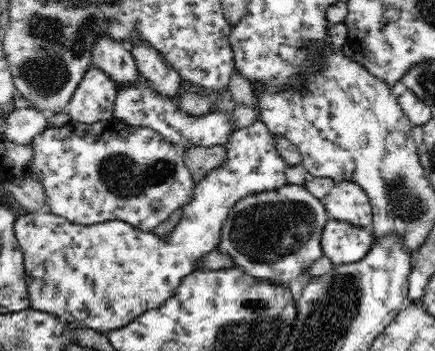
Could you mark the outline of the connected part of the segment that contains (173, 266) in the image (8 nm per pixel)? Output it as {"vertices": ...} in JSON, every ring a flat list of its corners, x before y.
{"vertices":[[257,120,247,128,235,129,225,146,225,162,196,183,193,201,183,209,183,215,168,239,161,239,152,232,143,232,124,220,73,224,46,211,17,217,16,237,23,251,28,300,33,309,55,315,66,325,87,327,105,334,128,325,145,311,161,307,174,295,181,279,197,270,200,258,217,249,223,223,239,200,288,184,285,176,288,164,274,146,274,135,264,122]]}

